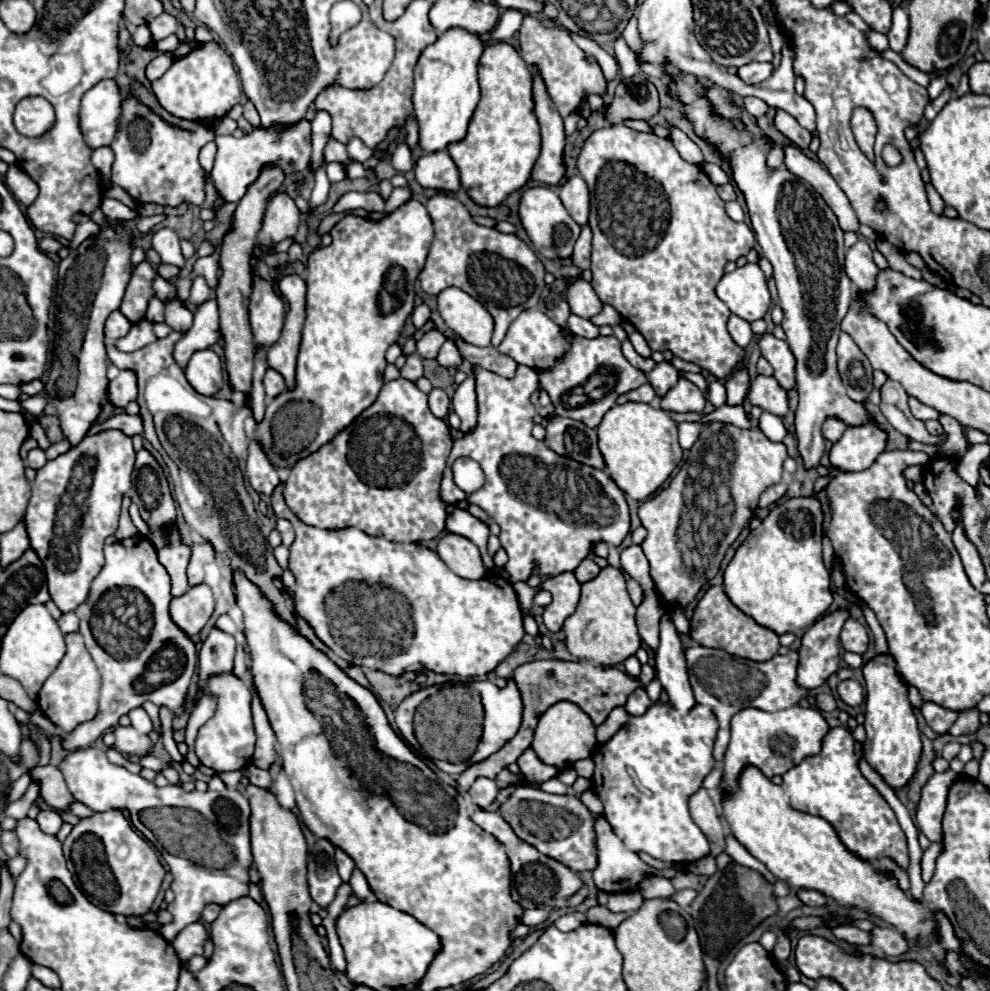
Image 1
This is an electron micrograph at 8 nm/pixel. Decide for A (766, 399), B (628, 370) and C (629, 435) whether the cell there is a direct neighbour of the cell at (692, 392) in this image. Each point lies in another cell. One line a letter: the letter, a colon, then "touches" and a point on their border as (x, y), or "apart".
A: apart
B: apart
C: touches (661, 408)

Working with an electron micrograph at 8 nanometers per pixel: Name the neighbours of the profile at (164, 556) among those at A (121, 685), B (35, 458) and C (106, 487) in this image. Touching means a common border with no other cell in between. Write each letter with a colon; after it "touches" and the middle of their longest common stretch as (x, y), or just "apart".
A: touches (166, 570)
B: apart
C: apart

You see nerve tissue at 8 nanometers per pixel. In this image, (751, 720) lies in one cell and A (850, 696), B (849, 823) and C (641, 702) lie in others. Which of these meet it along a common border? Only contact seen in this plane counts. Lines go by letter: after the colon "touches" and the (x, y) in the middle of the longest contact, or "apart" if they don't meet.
A: apart
B: touches (809, 755)
C: apart

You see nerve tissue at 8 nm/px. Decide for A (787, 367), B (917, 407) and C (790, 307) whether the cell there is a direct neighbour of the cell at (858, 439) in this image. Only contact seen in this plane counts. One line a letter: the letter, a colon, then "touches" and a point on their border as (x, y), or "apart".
A: apart
B: apart
C: touches (860, 423)

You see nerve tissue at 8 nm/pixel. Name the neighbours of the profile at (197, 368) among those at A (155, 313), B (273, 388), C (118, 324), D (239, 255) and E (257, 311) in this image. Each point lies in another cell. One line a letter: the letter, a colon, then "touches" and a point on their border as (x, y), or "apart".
A: apart
B: apart
C: apart
D: touches (224, 369)
E: apart

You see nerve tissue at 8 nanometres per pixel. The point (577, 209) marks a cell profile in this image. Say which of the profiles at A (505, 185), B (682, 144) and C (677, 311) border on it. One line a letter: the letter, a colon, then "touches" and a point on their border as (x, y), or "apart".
A: apart
B: apart
C: touches (589, 196)

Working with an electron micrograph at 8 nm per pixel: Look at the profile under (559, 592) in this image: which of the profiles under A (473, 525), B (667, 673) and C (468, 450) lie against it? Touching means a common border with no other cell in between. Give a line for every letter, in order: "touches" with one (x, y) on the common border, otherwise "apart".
A: apart
B: apart
C: touches (558, 573)

